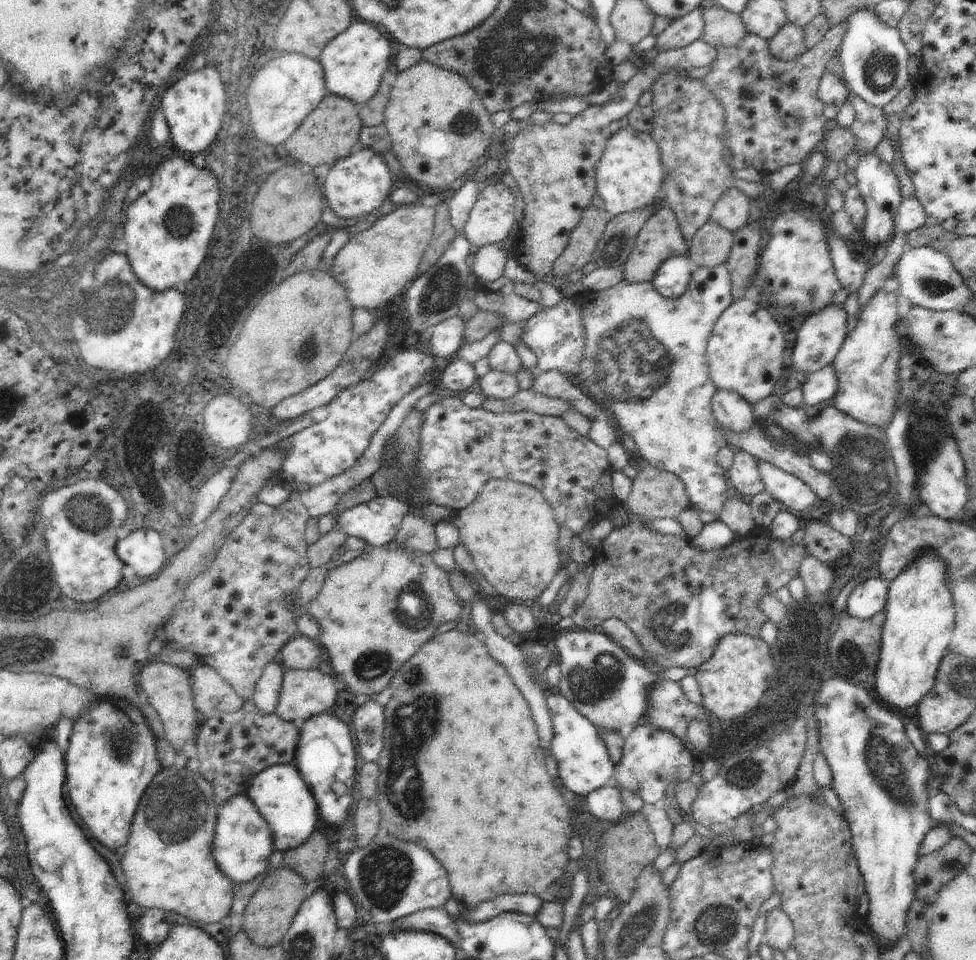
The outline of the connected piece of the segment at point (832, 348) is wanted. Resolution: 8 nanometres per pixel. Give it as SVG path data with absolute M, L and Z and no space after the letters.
M828 305L810 315L796 334L792 354L793 369L803 370L805 374L808 374L832 363L846 338L846 326L848 326L848 314L844 305Z

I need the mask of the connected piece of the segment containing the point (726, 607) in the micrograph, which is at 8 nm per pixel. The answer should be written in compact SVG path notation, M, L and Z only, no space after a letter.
M629 522L620 529L613 528L610 534L602 540L600 546L588 557L588 561L594 566L594 571L589 576L588 596L586 596L582 605L571 615L573 624L575 628L578 629L597 630L606 619L610 617L619 618L632 629L632 632L641 642L643 646L642 652L646 654L645 659L650 660L650 662L656 664L656 666L662 666L664 670L668 670L673 666L681 666L693 673L712 656L716 646L718 646L718 642L720 642L723 636L730 633L742 633L753 637L759 636L762 624L768 621L767 616L759 609L759 600L764 595L776 594L778 588L786 586L790 580L798 576L800 563L806 555L810 555L804 545L798 544L798 546L791 547L787 545L787 541L788 540L772 539L769 534L764 531L764 528L756 526L746 538L739 540L735 538L733 544L728 547L703 553L698 548L692 546L690 540L687 541L682 537L656 532L654 529L648 528L643 522Z

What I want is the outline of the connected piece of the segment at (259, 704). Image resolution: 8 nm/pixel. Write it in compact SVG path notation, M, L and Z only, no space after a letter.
M274 661L268 663L268 666L264 668L260 680L256 683L254 694L250 699L261 715L271 715L275 712L285 672L284 666Z

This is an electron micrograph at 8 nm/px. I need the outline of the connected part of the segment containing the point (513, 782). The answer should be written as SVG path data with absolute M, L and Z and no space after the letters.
M450 629L446 630L441 635L433 636L398 672L396 672L396 676L392 678L392 682L390 682L390 686L388 686L390 690L392 690L392 698L390 698L390 702L385 706L385 729L384 729L384 740L383 747L376 761L379 766L379 777L377 778L377 795L374 799L378 806L380 807L380 826L384 826L386 828L386 832L390 834L390 836L394 836L394 838L400 838L400 840L408 840L408 842L416 842L416 844L420 844L420 846L424 846L424 848L428 848L432 854L434 854L434 858L436 860L440 860L442 862L442 866L448 870L448 874L450 874L450 886L452 886L452 892L454 892L453 897L461 904L462 907L474 907L478 906L480 903L491 901L496 898L496 896L500 896L500 894L526 894L526 892L530 892L530 894L542 894L542 892L546 891L546 889L556 880L556 878L560 878L562 874L566 872L566 866L570 860L568 856L568 840L570 840L570 836L572 836L572 826L570 826L570 810L568 810L568 806L566 806L566 802L564 802L564 798L562 798L562 794L556 790L556 786L552 784L552 778L548 776L548 770L546 770L546 756L544 756L544 750L540 748L540 744L538 744L538 736L536 736L536 724L534 724L534 720L532 720L532 709L526 700L526 697L516 688L514 684L514 680L508 676L508 672L506 672L506 667L503 664L498 664L498 662L494 662L494 658L490 656L488 650L486 650L486 645L483 642L478 641L474 635L471 635L468 632L461 632L458 629Z

